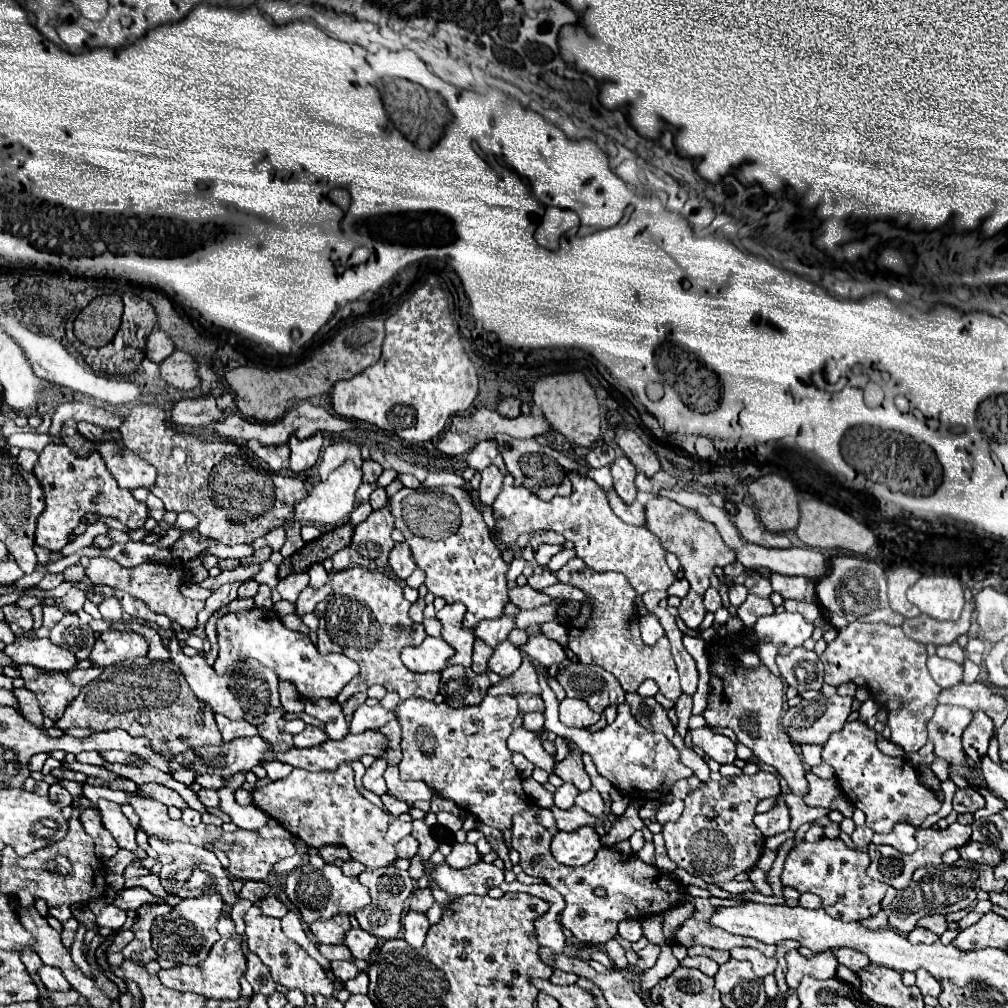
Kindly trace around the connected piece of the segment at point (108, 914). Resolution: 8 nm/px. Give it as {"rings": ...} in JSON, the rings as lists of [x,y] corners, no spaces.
{"rings":[[[113,904],[105,906],[105,908],[101,910],[101,914],[97,916],[99,928],[109,928],[109,930],[119,930],[119,928],[123,928],[125,920],[127,920],[127,912],[121,910],[121,908],[117,908],[117,906],[113,906]]]}

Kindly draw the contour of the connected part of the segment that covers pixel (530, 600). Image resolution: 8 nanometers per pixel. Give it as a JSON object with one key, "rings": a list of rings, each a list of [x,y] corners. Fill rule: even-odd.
{"rings":[[[529,584],[511,588],[509,590],[509,600],[513,604],[517,604],[521,610],[531,610],[531,608],[537,608],[537,606],[543,606],[543,604],[553,604],[553,606],[567,604],[567,600],[563,600],[563,598],[549,598],[547,594],[543,594],[541,590],[531,588]]]}

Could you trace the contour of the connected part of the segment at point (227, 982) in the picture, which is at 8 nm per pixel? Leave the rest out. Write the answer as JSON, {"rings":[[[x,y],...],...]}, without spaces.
{"rings":[[[223,916],[217,922],[217,932],[219,932],[219,940],[213,944],[209,956],[197,964],[197,966],[175,966],[169,970],[159,970],[159,980],[163,986],[179,990],[179,992],[195,992],[199,996],[205,998],[215,998],[215,1000],[237,1000],[241,998],[241,986],[239,986],[239,978],[245,972],[245,956],[241,952],[241,936],[235,932],[235,924],[229,916]]]}

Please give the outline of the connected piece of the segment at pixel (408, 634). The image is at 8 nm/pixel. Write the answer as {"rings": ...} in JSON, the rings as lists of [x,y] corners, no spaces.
{"rings":[[[353,566],[331,574],[331,594],[315,608],[315,614],[321,620],[317,630],[317,648],[321,654],[345,654],[361,666],[361,672],[337,694],[335,702],[343,704],[353,694],[367,692],[367,688],[373,684],[381,684],[385,690],[397,692],[401,700],[407,700],[409,696],[433,700],[437,696],[441,674],[411,672],[399,658],[405,646],[417,646],[427,636],[423,624],[415,624],[409,618],[409,606],[411,604],[405,600],[401,584],[381,572]]]}

